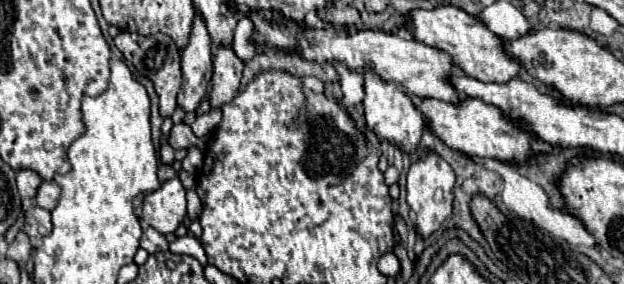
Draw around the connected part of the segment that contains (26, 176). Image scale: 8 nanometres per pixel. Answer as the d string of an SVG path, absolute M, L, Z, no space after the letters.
M33 170L17 172L17 188L19 188L19 194L23 200L33 200L39 184L41 184L41 178Z

